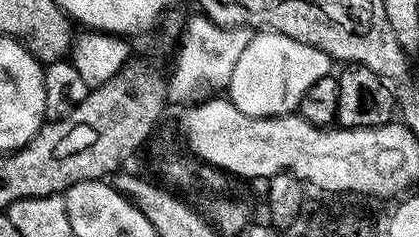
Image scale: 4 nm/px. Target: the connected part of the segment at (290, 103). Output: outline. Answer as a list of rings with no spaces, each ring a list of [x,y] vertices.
[[[258,30],[247,49],[240,54],[227,86],[227,98],[235,108],[252,118],[275,118],[294,114],[301,106],[303,93],[335,67],[327,53],[287,37],[278,31]]]

